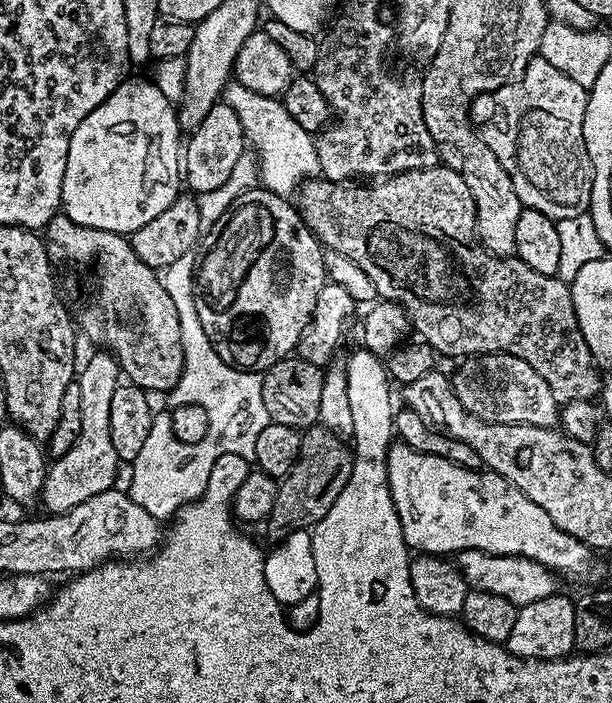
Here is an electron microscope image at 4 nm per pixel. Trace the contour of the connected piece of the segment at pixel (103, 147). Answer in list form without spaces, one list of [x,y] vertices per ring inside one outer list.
[[[125,79],[124,83],[117,86],[98,107],[90,110],[90,114],[86,114],[82,122],[78,122],[78,130],[74,130],[70,138],[70,150],[66,154],[66,174],[62,178],[62,198],[60,199],[63,215],[78,222],[82,228],[97,228],[121,234],[137,232],[142,226],[146,226],[146,222],[158,218],[158,214],[162,214],[166,206],[173,204],[182,192],[182,138],[180,140],[180,136],[182,137],[182,129],[177,109],[173,101],[168,100],[166,94],[162,94],[162,90],[158,90],[156,83],[151,79]]]

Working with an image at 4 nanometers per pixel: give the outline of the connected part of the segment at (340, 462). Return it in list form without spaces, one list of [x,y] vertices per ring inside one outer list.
[[[319,422],[303,429],[298,458],[279,481],[278,498],[274,498],[274,510],[266,521],[267,527],[272,527],[280,538],[315,528],[319,520],[326,518],[326,510],[334,506],[334,498],[342,494],[342,486],[346,486],[350,478],[352,453],[353,449],[343,439]]]

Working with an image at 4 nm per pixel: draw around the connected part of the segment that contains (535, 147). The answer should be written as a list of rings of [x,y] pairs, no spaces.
[[[536,55],[520,75],[520,79],[502,86],[491,93],[496,105],[492,117],[479,129],[480,137],[494,150],[494,158],[502,162],[510,182],[524,208],[533,208],[546,214],[551,220],[574,218],[588,212],[592,206],[592,163],[582,134],[582,122],[586,118],[589,89],[578,86],[574,78],[566,78],[562,70],[550,66],[546,58]]]

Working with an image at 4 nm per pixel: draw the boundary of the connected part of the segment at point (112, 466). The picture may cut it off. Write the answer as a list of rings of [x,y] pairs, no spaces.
[[[96,350],[93,351],[93,356],[89,358],[88,361],[83,361],[82,367],[78,372],[78,384],[80,380],[80,429],[76,432],[76,437],[72,440],[72,445],[57,458],[56,461],[49,463],[47,465],[45,474],[44,474],[44,486],[40,489],[39,499],[44,500],[44,504],[49,513],[55,514],[57,512],[69,512],[74,506],[78,506],[82,502],[86,502],[86,498],[94,498],[94,494],[102,494],[107,488],[113,487],[117,483],[116,481],[116,467],[121,467],[121,460],[118,458],[118,454],[114,450],[114,442],[110,442],[110,402],[114,399],[114,390],[119,388],[122,383],[122,373],[120,371],[120,365],[116,363],[115,356],[103,351]]]

